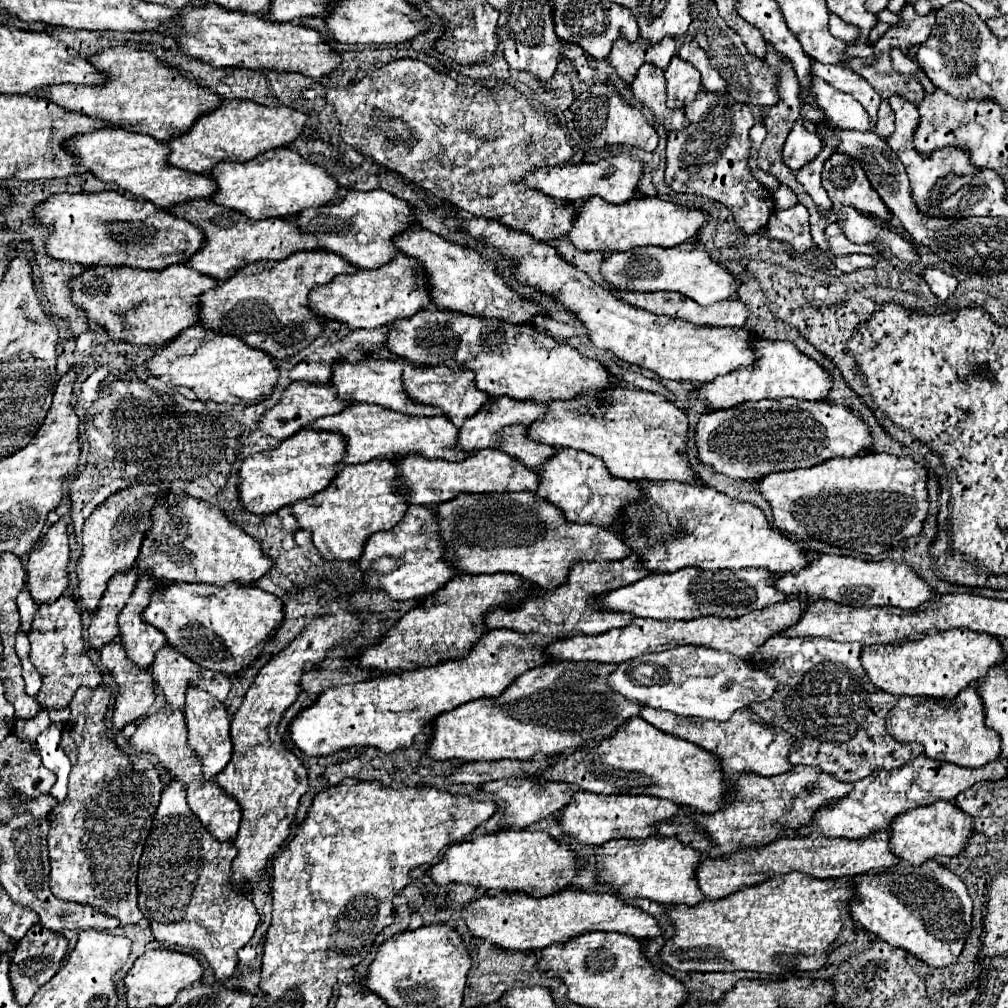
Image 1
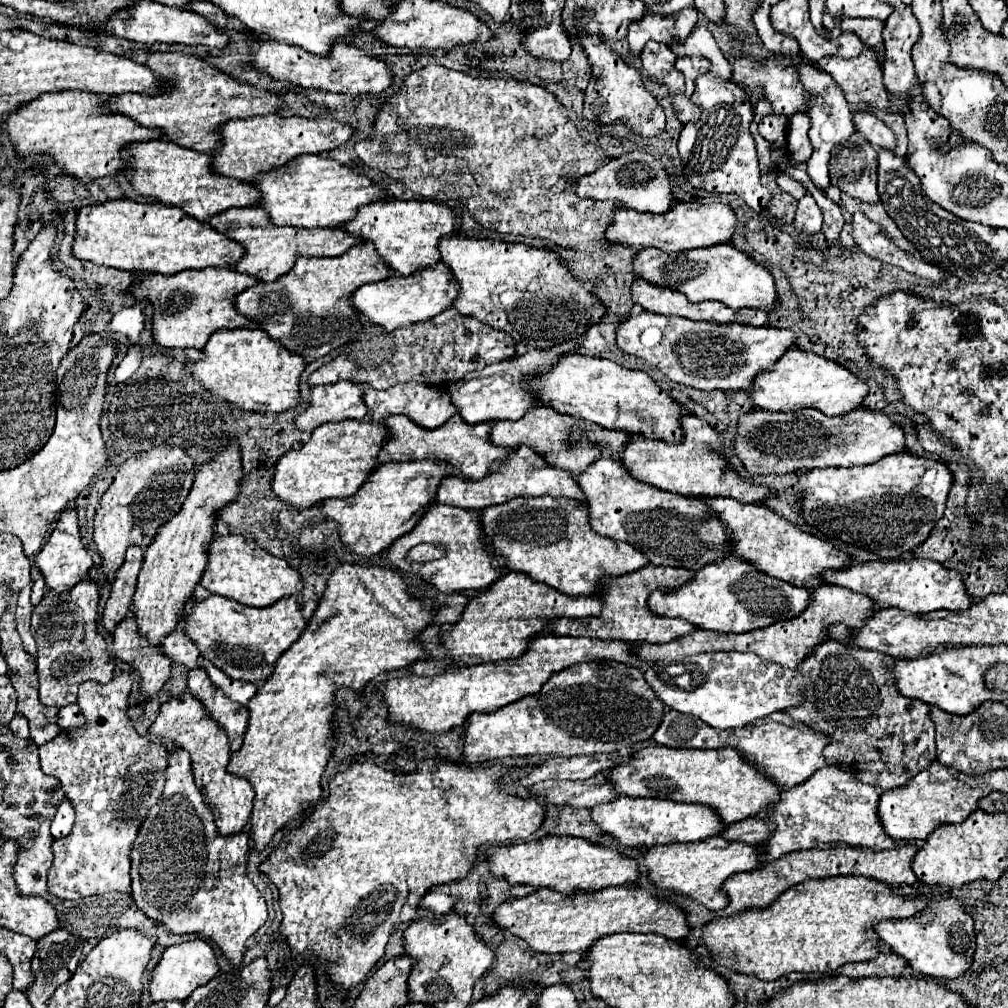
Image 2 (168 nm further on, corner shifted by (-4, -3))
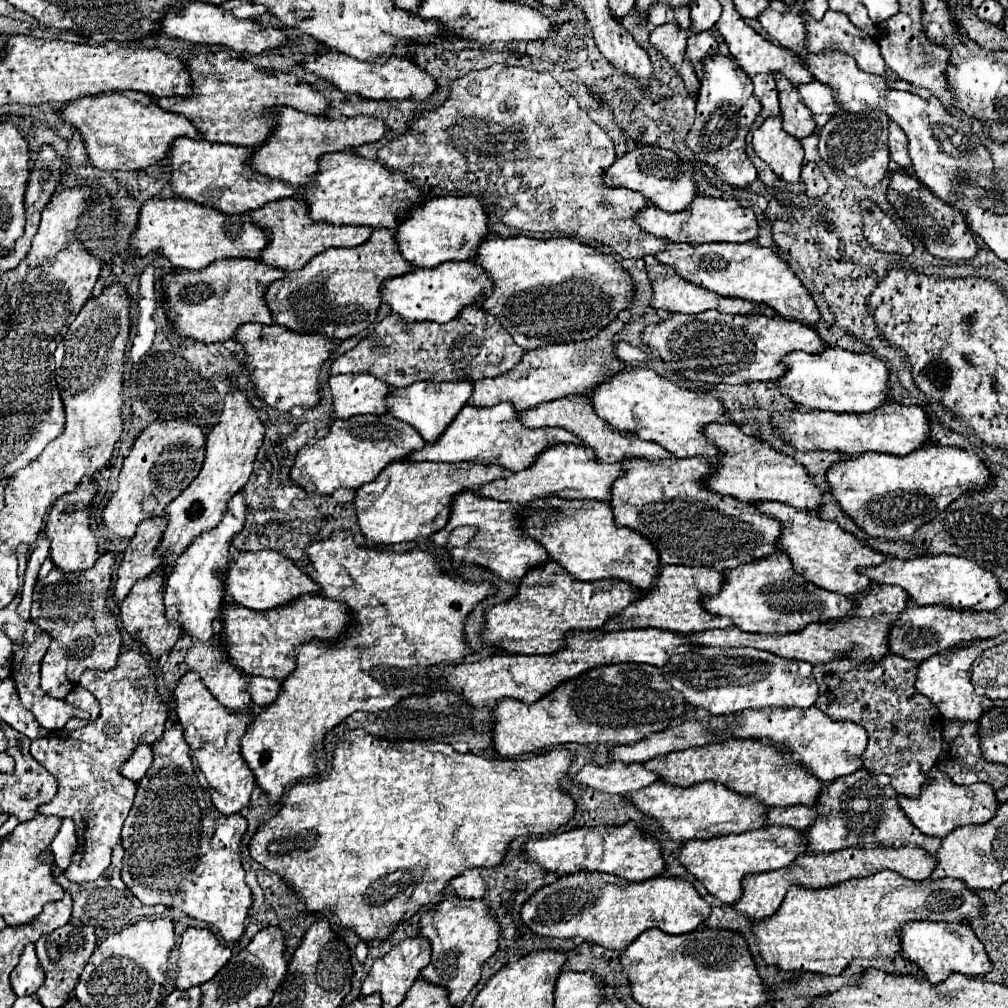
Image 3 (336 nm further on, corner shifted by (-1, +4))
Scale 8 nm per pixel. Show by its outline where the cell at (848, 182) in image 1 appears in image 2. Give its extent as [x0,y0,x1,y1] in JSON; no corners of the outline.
[829,133,877,203]

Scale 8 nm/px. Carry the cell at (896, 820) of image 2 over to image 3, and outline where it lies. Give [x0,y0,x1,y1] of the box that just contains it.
[898,768,1000,838]

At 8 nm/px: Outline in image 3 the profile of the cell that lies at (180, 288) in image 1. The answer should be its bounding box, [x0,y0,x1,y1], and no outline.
[164,258,284,342]

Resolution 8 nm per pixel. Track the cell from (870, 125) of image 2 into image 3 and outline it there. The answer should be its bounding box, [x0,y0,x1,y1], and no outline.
[888,124,912,168]

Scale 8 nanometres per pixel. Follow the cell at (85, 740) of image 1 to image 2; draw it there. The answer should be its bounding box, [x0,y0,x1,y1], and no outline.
[39,673,167,899]

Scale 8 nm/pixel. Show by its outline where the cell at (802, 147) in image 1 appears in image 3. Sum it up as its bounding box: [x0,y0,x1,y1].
[776,74,816,140]

